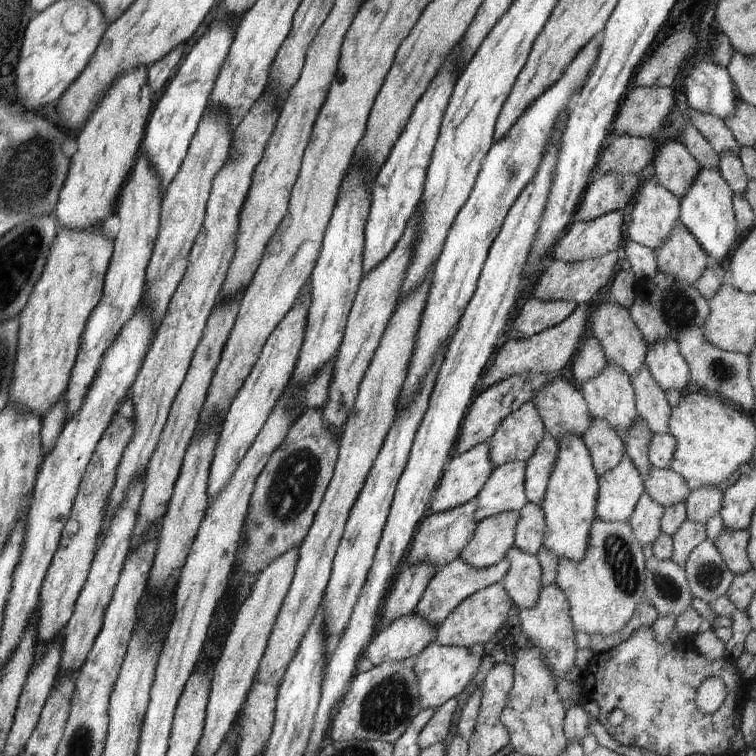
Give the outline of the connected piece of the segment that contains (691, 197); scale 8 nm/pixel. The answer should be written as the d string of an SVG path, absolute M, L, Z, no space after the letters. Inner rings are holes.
M702 168L689 185L686 195L679 200L681 224L717 264L729 257L739 242L732 198L733 193L720 172L717 169Z

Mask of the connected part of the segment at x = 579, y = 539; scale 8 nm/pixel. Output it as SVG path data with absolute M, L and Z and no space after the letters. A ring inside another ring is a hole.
M567 433L559 440L558 447L557 460L541 503L546 526L543 546L547 547L558 560L582 561L589 544L591 525L596 518L598 475L590 452L579 435Z

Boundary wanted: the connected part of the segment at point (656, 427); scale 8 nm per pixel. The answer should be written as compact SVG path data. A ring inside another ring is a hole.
M645 365L633 375L631 382L635 391L637 415L645 421L652 434L669 433L671 406L666 399L666 392L656 384Z

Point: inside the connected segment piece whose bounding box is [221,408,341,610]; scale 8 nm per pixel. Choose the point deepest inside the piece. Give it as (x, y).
(288, 493)

